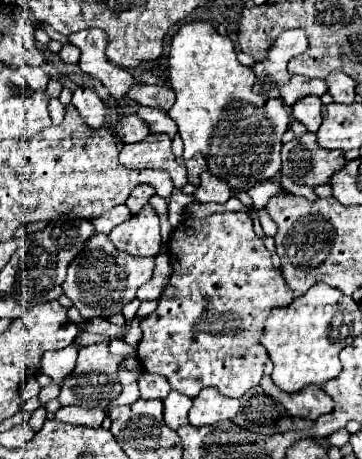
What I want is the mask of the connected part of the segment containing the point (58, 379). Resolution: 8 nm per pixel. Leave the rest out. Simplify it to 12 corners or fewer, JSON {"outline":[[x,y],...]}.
{"outline":[[79,344],[43,354],[41,372],[57,386],[73,372]]}

